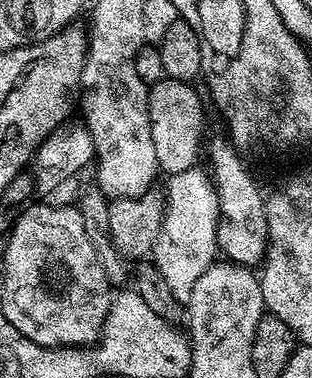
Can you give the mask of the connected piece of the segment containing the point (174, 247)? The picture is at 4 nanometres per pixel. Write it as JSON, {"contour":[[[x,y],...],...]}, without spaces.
{"contour":[[[199,166],[189,171],[178,173],[167,180],[164,197],[164,220],[158,233],[154,262],[162,273],[170,293],[182,305],[187,304],[198,277],[217,262],[216,230],[220,220],[220,206],[216,196],[216,185],[207,170],[200,171]]]}

